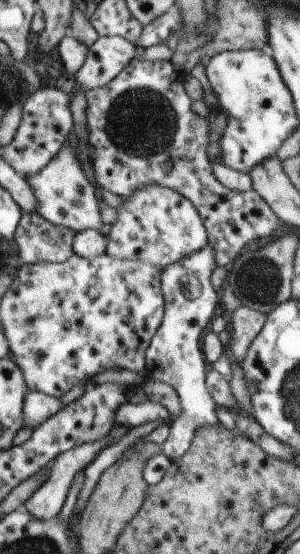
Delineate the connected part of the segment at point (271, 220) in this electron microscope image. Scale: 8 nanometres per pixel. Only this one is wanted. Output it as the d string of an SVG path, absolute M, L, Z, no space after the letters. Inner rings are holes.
M134 57L109 83L85 91L84 114L86 141L90 148L89 160L95 183L113 195L126 198L141 186L157 185L167 186L186 196L204 221L210 245L214 247L216 266L223 267L235 259L245 245L271 237L279 227L278 216L271 213L269 204L255 190L239 192L228 189L213 177L211 163L205 157L208 121L191 111L193 101L183 90L184 77L185 73L177 71L169 60L147 61Z

